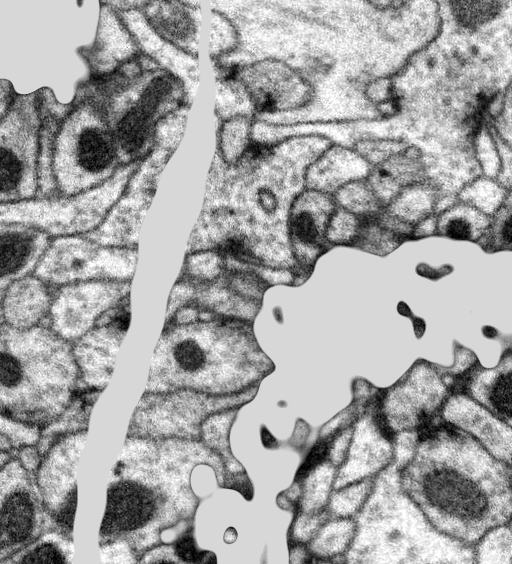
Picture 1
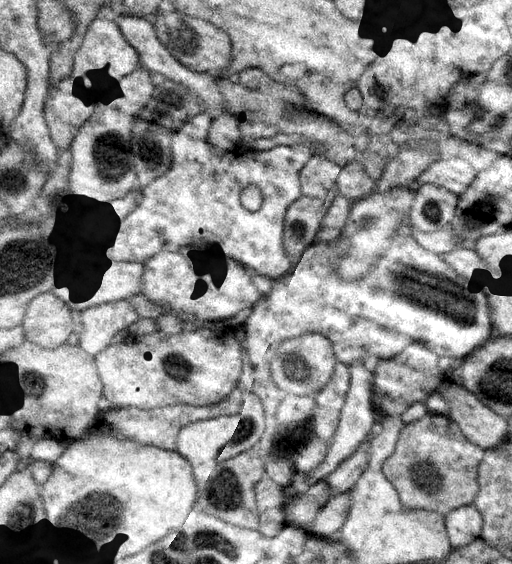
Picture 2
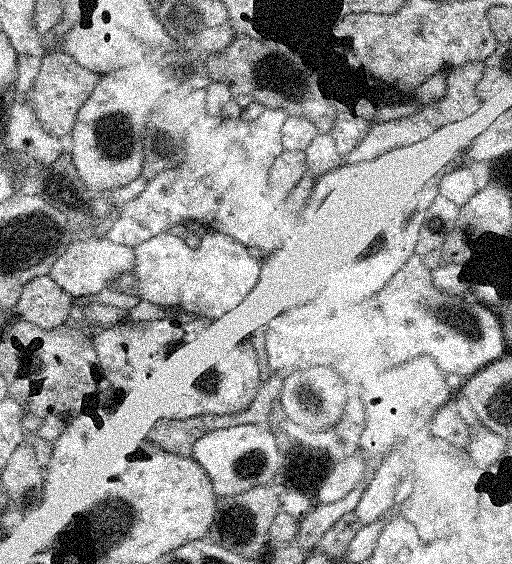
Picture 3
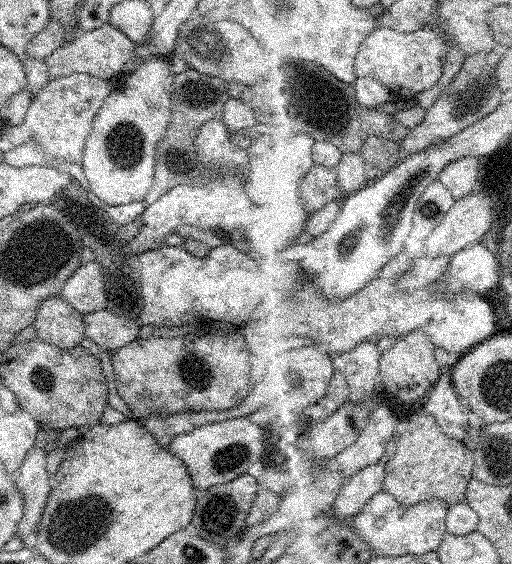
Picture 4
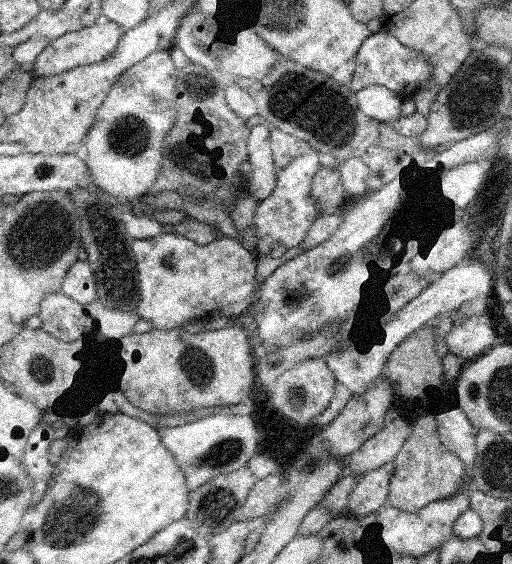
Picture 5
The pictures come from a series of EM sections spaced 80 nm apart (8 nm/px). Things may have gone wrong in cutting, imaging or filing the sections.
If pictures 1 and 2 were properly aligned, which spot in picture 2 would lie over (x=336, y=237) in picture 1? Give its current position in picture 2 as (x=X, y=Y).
(x=331, y=224)

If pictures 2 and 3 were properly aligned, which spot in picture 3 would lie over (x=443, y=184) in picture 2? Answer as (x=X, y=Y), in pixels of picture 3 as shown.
(x=443, y=199)

